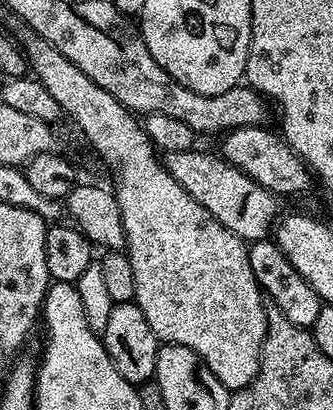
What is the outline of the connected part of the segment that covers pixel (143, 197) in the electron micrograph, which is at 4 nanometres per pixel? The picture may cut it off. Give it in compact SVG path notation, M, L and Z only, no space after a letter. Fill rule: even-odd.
M22 27L20 31L19 40L32 75L47 86L51 98L59 102L62 113L77 123L78 130L105 159L117 179L115 195L123 214L125 248L131 270L135 270L133 300L139 310L143 310L143 318L147 318L151 330L155 330L158 341L195 350L225 388L236 390L247 386L259 370L261 347L265 341L265 300L255 274L251 274L249 244L231 234L227 226L203 210L203 206L199 206L199 202L195 202L195 198L175 182L173 175L165 169L158 149L150 142L144 123L134 113L107 94L103 86L95 86L95 82L91 82L75 62L63 58L51 42L39 38L30 28Z

